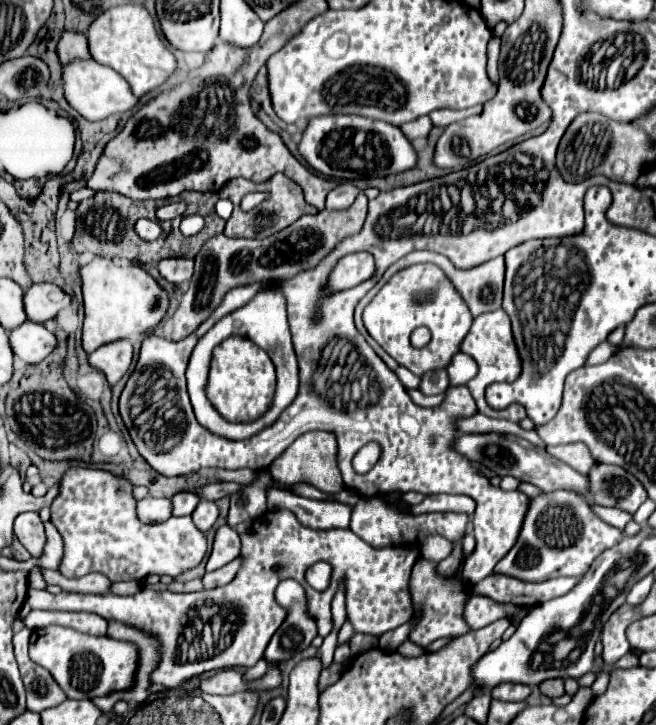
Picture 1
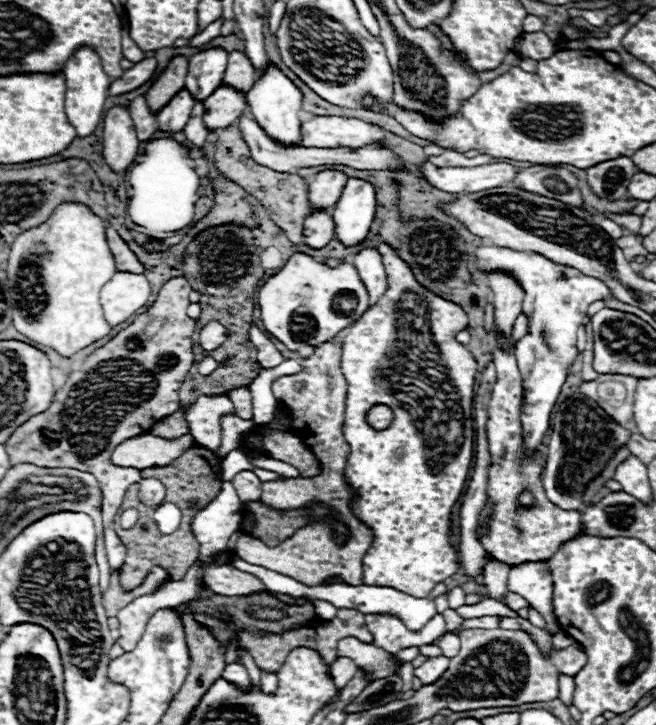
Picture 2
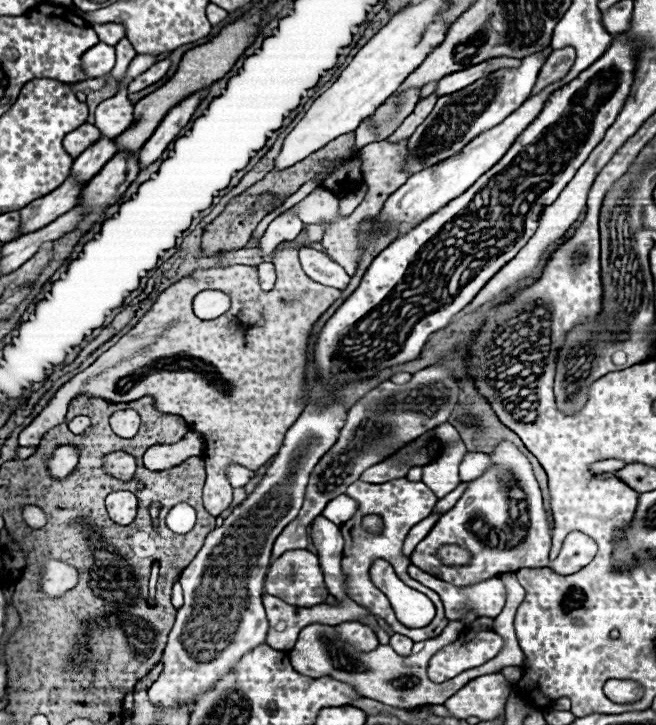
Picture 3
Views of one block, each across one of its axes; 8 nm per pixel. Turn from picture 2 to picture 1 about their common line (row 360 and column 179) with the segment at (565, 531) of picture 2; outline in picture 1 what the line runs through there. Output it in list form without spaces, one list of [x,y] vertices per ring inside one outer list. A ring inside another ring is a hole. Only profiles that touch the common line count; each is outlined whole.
[[[180,492],[180,494],[174,494],[170,498],[170,502],[172,502],[172,516],[190,516],[194,512],[194,508],[198,506],[200,498],[196,494]]]

